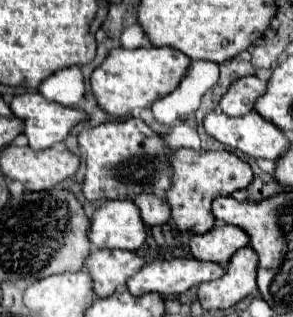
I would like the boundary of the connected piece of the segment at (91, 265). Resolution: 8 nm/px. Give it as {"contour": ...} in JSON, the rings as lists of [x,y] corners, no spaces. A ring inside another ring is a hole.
{"contour":[[[92,249],[86,257],[84,269],[92,277],[92,289],[98,297],[112,295],[118,287],[124,287],[126,279],[132,277],[144,265],[144,259],[132,251],[116,249]]]}

